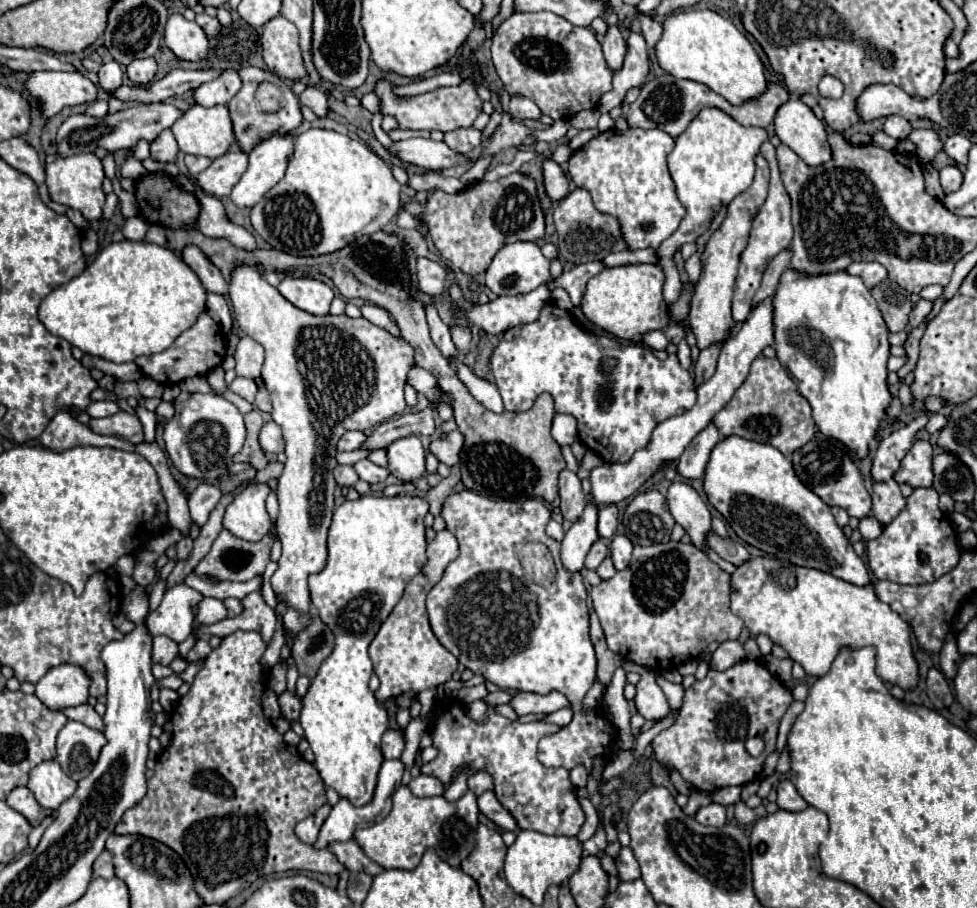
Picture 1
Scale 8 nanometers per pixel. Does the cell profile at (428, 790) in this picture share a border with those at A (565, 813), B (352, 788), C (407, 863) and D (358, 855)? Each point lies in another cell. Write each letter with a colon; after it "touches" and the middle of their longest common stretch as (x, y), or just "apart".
A: touches (435, 777)
B: apart
C: touches (422, 797)
D: apart

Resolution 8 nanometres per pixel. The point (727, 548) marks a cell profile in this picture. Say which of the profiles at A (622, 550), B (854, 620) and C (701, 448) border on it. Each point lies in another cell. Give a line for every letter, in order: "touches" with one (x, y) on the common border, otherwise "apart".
A: apart
B: touches (745, 561)
C: apart

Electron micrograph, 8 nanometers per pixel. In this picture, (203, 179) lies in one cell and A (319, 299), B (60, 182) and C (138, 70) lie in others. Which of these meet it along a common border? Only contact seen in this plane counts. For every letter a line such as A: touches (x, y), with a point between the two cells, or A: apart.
A: apart
B: apart
C: apart

